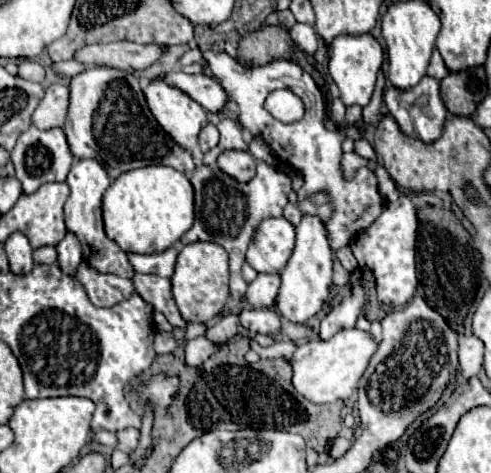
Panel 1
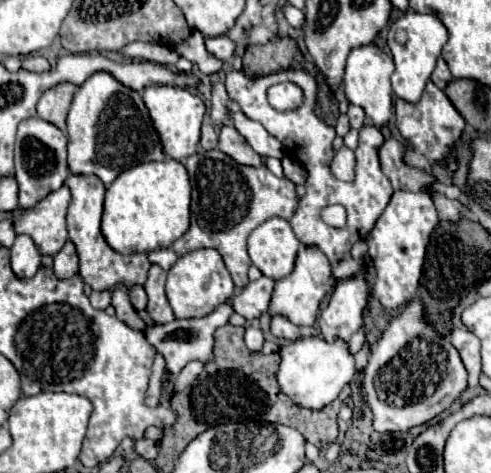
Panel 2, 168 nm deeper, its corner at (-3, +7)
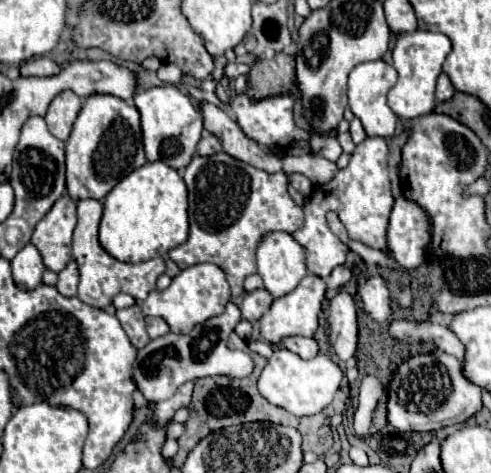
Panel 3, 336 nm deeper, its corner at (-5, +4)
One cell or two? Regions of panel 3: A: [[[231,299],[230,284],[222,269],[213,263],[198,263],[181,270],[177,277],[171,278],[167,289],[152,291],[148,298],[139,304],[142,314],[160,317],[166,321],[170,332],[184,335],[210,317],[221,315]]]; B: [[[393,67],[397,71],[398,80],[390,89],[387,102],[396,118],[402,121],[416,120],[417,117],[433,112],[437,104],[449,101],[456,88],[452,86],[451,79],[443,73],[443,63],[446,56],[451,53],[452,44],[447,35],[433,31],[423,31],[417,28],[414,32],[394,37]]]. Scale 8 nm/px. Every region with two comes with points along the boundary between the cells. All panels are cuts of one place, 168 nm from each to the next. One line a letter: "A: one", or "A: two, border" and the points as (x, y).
A: one
B: two, border (442, 71), (437, 77), (434, 90), (434, 98), (437, 103)

